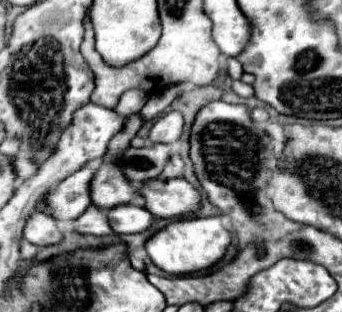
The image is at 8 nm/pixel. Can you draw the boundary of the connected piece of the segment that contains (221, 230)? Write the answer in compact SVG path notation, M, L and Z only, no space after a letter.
M211 216L211 218L185 218L169 224L153 238L149 238L145 250L151 256L153 264L159 266L163 272L181 276L215 266L225 256L229 244L231 244L229 230L221 224L219 216Z

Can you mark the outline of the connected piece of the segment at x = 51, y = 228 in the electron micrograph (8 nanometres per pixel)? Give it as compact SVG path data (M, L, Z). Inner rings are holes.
M37 212L27 220L23 236L35 246L53 246L63 240L63 230L53 216Z

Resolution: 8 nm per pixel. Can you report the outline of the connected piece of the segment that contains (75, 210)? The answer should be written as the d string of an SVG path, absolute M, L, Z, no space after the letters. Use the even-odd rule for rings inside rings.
M85 166L59 184L59 188L47 198L47 206L55 218L75 220L79 214L83 214L83 210L87 210L91 204L89 184L93 174L95 166Z

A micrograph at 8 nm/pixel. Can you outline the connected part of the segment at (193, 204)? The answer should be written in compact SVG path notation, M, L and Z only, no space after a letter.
M149 180L141 188L145 208L157 218L181 218L201 208L201 192L187 180Z

